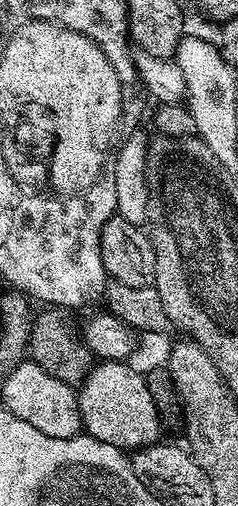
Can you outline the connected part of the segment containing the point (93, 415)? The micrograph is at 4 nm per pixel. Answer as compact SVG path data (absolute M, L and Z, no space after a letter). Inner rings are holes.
M101 361L94 364L87 379L77 389L77 402L81 412L81 424L88 436L99 439L103 443L111 443L111 447L119 447L126 451L145 449L149 445L158 444L162 440L163 426L161 416L155 407L155 399L151 399L149 385L144 376L129 366L125 361Z

